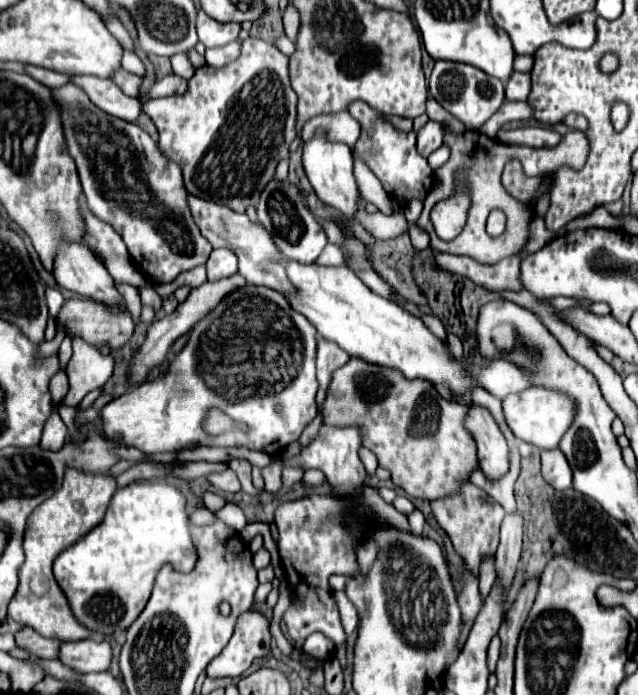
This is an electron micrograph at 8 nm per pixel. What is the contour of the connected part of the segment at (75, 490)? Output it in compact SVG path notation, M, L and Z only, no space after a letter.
M66 470L62 488L30 514L22 540L26 560L18 570L18 590L8 606L8 616L14 622L34 628L44 638L56 638L62 642L84 640L92 634L74 618L66 596L62 596L62 590L52 576L52 562L62 550L66 550L70 544L76 544L94 526L98 526L98 522L102 522L106 506L114 492L116 480L112 476L92 476L78 470Z

